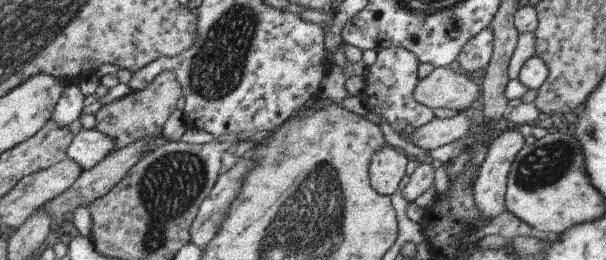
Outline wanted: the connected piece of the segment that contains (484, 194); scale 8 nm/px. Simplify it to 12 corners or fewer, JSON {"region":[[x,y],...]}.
{"region":[[518,129],[497,132],[473,184],[488,220],[507,210],[512,161],[525,144]]}

